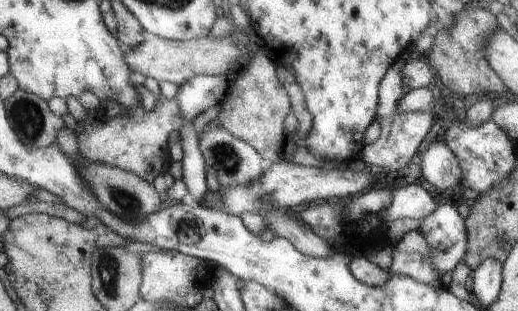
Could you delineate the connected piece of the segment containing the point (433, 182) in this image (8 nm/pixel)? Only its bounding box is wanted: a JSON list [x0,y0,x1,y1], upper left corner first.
[420,141,460,191]

